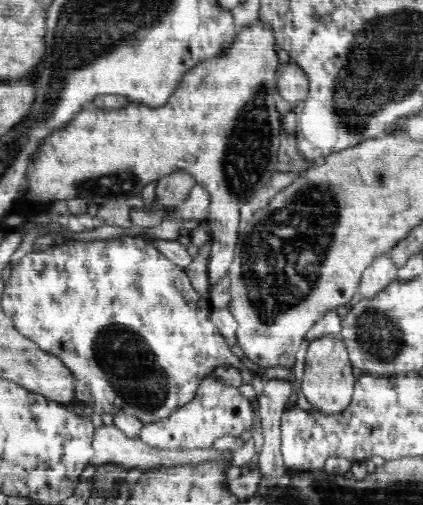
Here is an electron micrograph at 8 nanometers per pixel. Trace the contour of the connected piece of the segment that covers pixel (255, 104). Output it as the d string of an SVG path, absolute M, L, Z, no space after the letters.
M260 18L251 27L244 27L238 29L236 35L233 37L233 43L226 45L224 49L217 56L212 59L202 60L201 63L189 68L177 86L173 90L173 94L168 96L167 102L160 107L151 108L147 104L138 102L129 102L125 108L109 108L101 109L87 106L80 114L72 119L71 123L67 124L63 130L56 131L42 143L42 149L38 151L38 161L35 162L35 170L28 175L28 187L26 187L25 197L31 196L37 202L55 201L57 199L74 199L80 197L85 199L89 204L96 204L98 206L96 216L93 217L94 226L116 225L118 227L130 227L132 221L130 220L130 209L143 206L146 210L152 207L151 204L142 205L141 191L152 181L157 181L155 189L155 202L164 209L163 215L166 215L166 208L176 207L186 201L190 190L196 184L200 184L206 188L210 196L208 218L210 221L212 235L211 250L209 252L208 261L208 275L210 286L215 286L224 276L229 272L230 265L234 260L234 253L237 244L237 237L242 227L240 226L240 206L243 203L248 203L248 199L254 197L257 192L260 192L265 185L270 181L276 167L279 163L280 149L280 125L281 116L276 110L276 101L274 100L274 93L276 93L277 72L280 67L277 44L275 38L275 30L267 21L262 21Z

